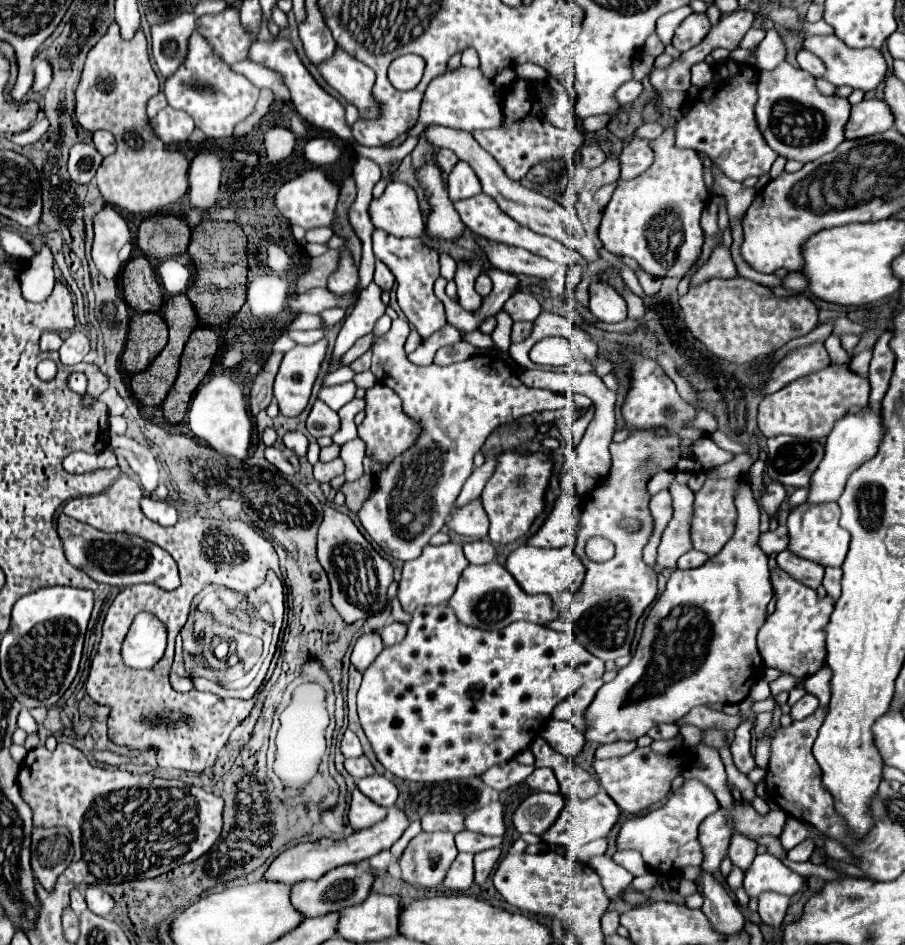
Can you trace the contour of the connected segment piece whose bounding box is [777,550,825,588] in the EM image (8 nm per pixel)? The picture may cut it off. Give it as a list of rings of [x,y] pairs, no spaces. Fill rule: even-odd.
[[[783,550],[781,554],[777,554],[777,564],[785,572],[789,572],[795,580],[803,582],[805,586],[809,586],[809,588],[819,588],[821,586],[825,568],[819,566],[819,564],[815,564],[815,562],[811,562],[811,560],[803,560],[803,558],[799,558],[799,556]]]

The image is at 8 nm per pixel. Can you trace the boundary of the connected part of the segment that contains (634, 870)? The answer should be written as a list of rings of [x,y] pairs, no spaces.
[[[633,850],[615,852],[615,854],[613,854],[613,860],[615,860],[619,866],[623,866],[625,870],[629,870],[633,876],[641,876],[641,874],[647,872],[647,868],[645,868],[645,864],[641,862],[639,854],[633,852]]]

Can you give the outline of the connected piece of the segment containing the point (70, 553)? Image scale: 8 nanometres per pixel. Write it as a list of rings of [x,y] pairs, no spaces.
[[[59,514],[57,522],[59,522],[57,534],[63,542],[67,562],[73,564],[75,568],[81,568],[97,584],[109,584],[109,586],[125,588],[125,586],[131,586],[131,584],[151,582],[151,584],[157,584],[163,590],[179,588],[177,564],[171,558],[171,554],[165,552],[163,548],[159,548],[151,542],[145,542],[141,538],[127,536],[127,534],[99,532],[97,528],[83,524],[75,518],[69,518],[65,514]]]

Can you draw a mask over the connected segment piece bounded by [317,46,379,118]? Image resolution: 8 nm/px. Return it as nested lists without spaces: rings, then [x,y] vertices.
[[[337,46],[335,54],[327,58],[327,62],[317,64],[317,70],[341,96],[347,98],[347,102],[353,102],[359,108],[361,116],[379,116],[377,104],[371,104],[375,72],[363,62],[355,60],[353,56],[347,56],[347,52],[343,52],[343,48]]]

